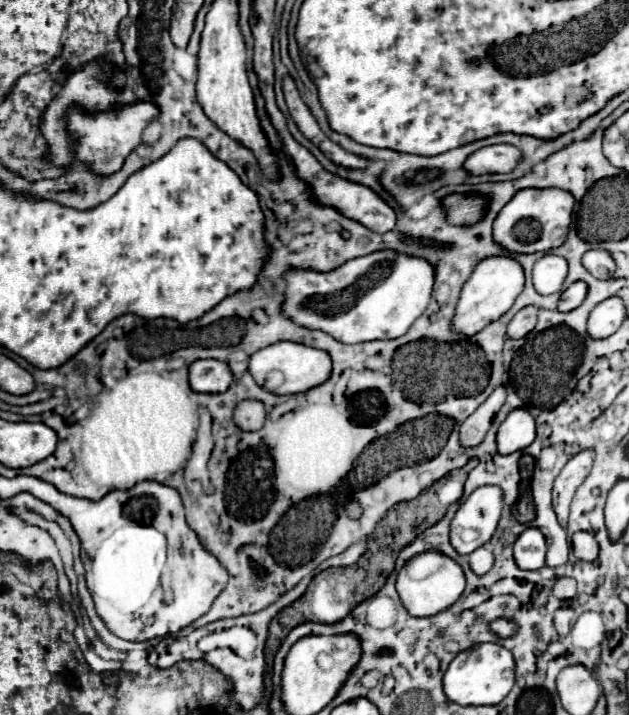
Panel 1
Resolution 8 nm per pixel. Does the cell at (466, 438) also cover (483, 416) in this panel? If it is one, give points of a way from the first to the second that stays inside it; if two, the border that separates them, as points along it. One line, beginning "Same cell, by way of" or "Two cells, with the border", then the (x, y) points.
Same cell, by way of (472, 427)

